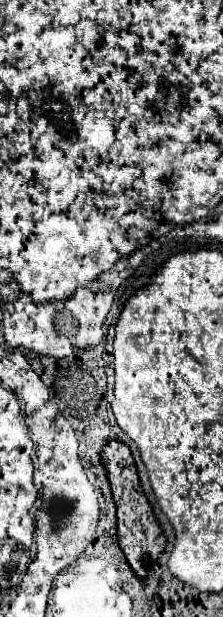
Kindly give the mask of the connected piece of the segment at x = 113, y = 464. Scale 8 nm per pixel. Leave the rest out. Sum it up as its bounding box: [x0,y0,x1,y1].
[102,440,166,578]

